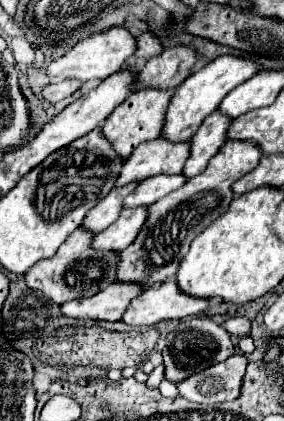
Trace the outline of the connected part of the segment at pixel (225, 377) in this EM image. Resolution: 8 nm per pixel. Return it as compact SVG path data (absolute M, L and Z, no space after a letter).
M233 354L223 362L217 362L203 372L197 372L177 382L177 390L183 398L197 404L217 404L239 396L241 378L247 368L245 354Z

